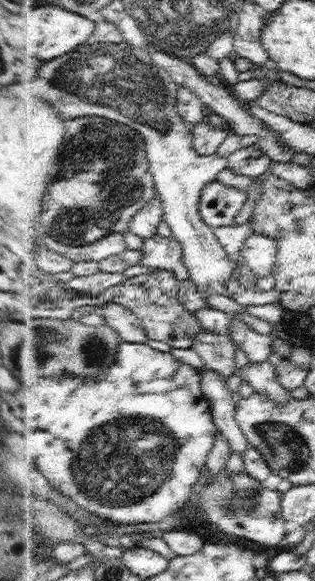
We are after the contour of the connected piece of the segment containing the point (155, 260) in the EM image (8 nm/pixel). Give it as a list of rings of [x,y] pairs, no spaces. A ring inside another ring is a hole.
[[[156,234],[144,241],[142,251],[145,258],[141,265],[151,266],[162,270],[188,272],[184,261],[184,248],[182,243],[174,237],[164,237]]]

